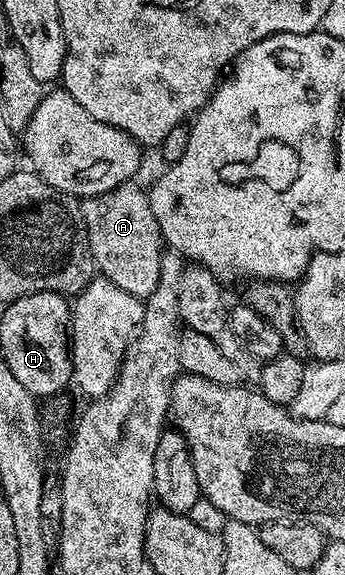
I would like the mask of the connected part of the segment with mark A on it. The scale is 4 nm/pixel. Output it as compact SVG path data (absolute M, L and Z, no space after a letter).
M129 182L114 190L106 190L106 194L83 197L80 209L99 275L126 290L126 294L141 298L154 294L160 282L166 245L160 234L158 218L154 218L154 210L150 210L147 191L143 187L140 189L136 182Z

